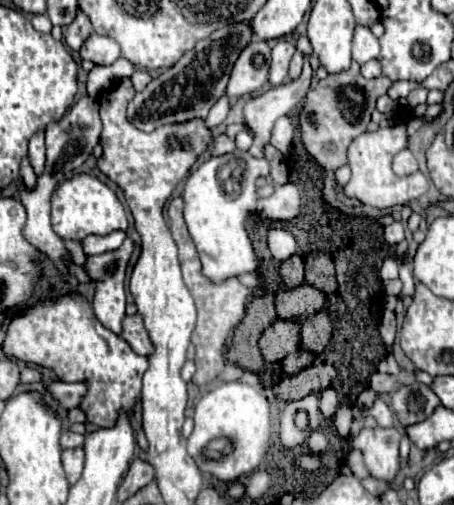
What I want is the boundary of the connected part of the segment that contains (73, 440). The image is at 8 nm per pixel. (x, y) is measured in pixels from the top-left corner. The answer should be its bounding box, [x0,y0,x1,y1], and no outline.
[60,430,84,450]

